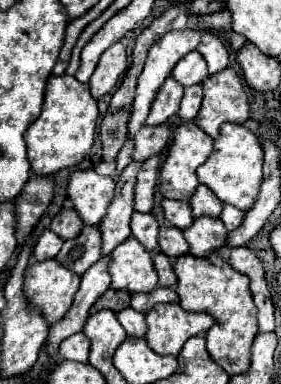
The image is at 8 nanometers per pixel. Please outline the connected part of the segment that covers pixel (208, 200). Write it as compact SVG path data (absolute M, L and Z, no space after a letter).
M203 184L197 186L189 204L191 204L195 218L199 218L199 216L219 216L221 214L221 202Z

